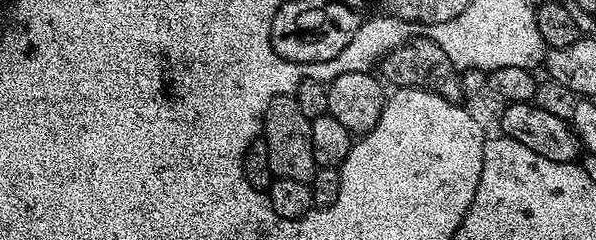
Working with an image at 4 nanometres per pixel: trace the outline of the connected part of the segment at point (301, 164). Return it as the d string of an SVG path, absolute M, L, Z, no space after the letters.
M278 95L265 109L251 147L257 149L260 155L263 178L270 187L284 180L310 184L317 170L313 157L311 122L312 119L301 113L301 105L297 105L294 95Z

